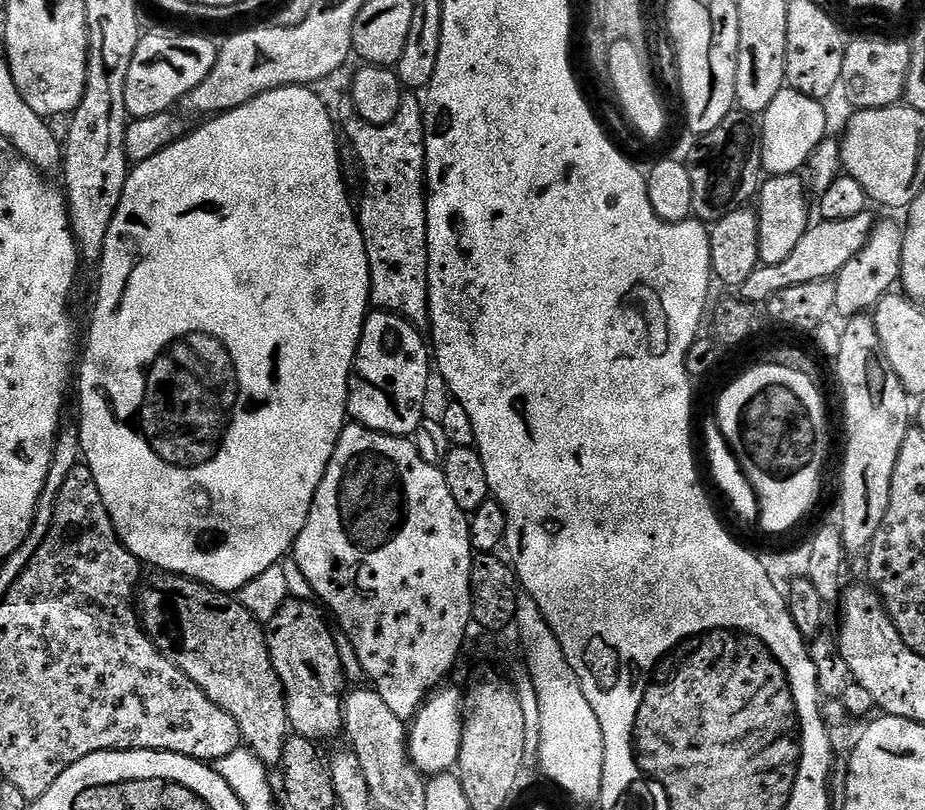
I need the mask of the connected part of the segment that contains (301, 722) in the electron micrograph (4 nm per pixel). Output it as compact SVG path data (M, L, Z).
M290 598L266 628L268 653L284 687L291 731L317 742L341 735L344 726L342 697L346 692L346 679L335 645L336 632L331 623L328 625L324 621L323 615L325 613L312 600Z

